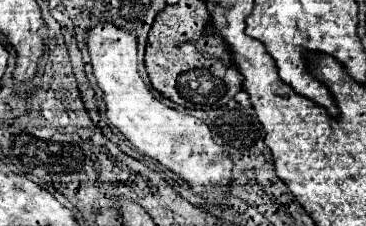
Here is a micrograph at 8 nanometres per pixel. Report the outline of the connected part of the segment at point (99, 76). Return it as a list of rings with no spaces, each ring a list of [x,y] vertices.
[[[97,23],[87,35],[87,49],[91,55],[93,75],[103,91],[109,123],[117,127],[143,155],[149,155],[191,183],[195,193],[205,197],[209,203],[225,207],[227,199],[219,189],[231,181],[233,165],[229,155],[213,141],[209,127],[201,119],[167,107],[143,83],[137,67],[137,37],[113,23]]]

